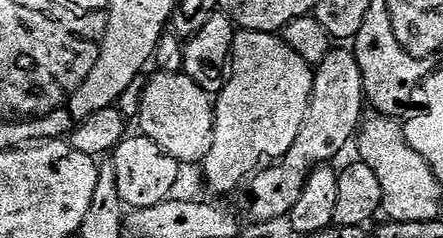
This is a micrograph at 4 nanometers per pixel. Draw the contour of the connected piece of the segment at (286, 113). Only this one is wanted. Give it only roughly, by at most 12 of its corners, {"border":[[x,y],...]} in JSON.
{"border":[[239,31],[206,184],[234,192],[288,154],[314,68]]}

